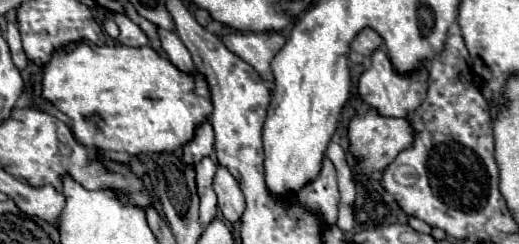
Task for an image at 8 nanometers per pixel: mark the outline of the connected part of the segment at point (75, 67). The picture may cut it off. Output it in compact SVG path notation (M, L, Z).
M77 42L77 44L63 46L63 48L55 50L53 58L43 66L43 72L41 72L41 98L47 100L59 112L63 112L67 118L71 118L71 122L73 122L71 132L77 138L77 142L81 142L83 146L87 146L87 148L95 146L95 148L99 148L103 152L129 152L129 154L147 154L147 152L163 152L163 150L165 152L173 152L173 150L179 150L181 146L185 146L193 138L195 128L203 120L207 120L207 116L213 110L211 94L209 94L209 86L207 86L205 78L199 72L195 76L187 76L185 72L175 68L169 60L159 56L151 46L141 46L141 48L129 48L129 46L121 46L121 44L115 44L115 46L97 46L93 42Z

